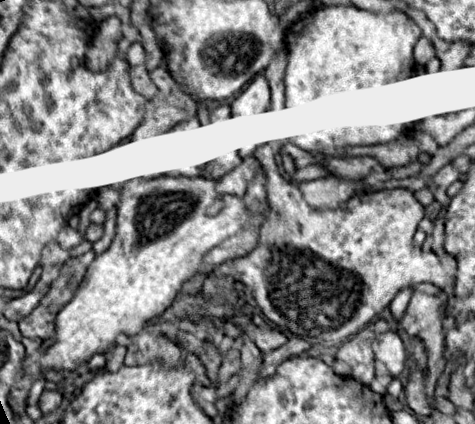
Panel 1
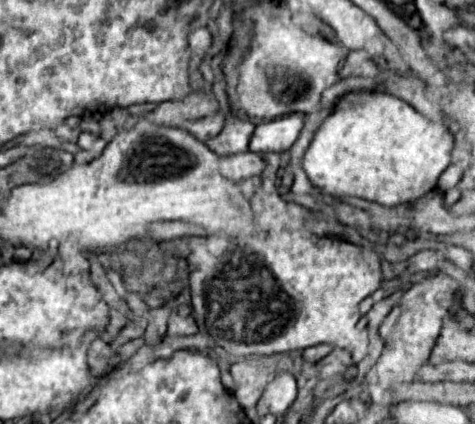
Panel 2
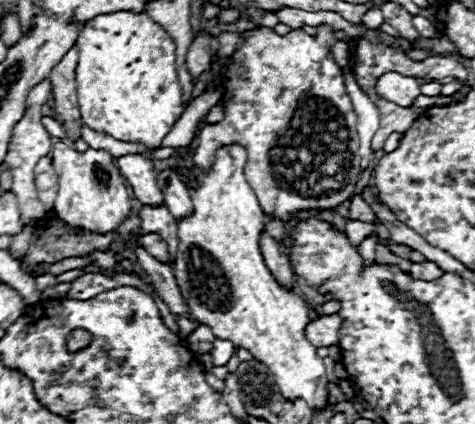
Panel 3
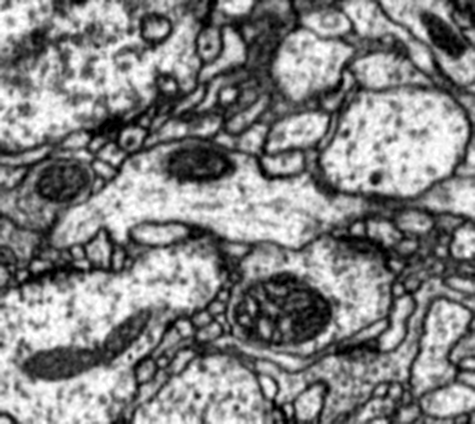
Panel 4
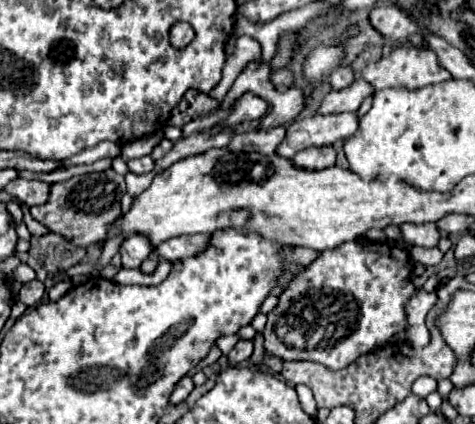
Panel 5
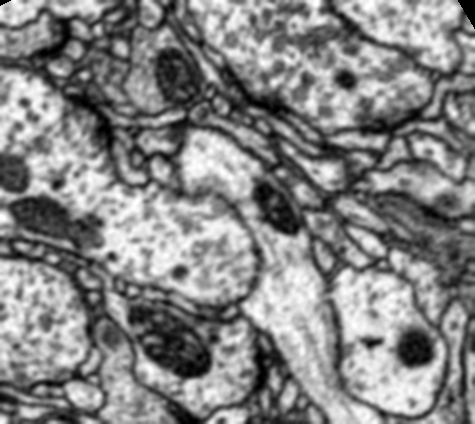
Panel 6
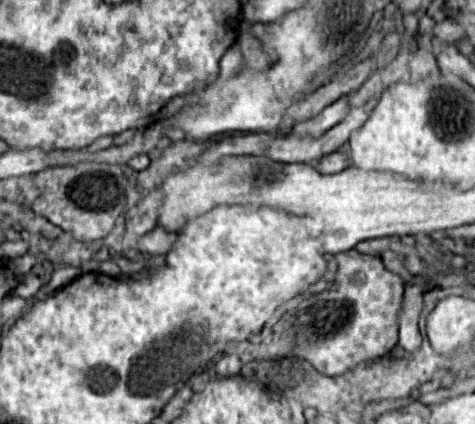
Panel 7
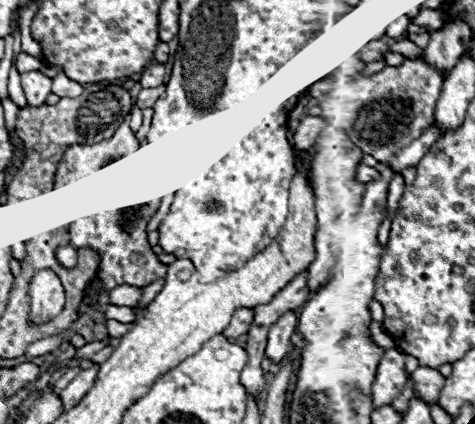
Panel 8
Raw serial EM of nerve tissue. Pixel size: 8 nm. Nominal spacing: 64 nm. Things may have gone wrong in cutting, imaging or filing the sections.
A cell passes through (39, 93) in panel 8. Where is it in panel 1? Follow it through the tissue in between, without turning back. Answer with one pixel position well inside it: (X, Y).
(389, 349)

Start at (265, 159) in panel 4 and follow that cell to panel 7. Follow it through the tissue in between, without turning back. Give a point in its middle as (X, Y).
(336, 162)

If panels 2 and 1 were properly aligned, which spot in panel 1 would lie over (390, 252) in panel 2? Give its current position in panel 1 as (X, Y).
(416, 182)

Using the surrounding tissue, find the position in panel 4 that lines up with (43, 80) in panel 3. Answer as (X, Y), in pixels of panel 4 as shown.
(423, 57)

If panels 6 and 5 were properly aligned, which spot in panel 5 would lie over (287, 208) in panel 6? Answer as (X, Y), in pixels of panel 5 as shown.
(261, 162)

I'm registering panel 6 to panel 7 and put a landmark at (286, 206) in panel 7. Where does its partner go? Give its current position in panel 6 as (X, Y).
(268, 247)

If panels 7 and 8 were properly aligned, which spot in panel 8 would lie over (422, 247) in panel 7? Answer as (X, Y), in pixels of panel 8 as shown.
(113, 324)

